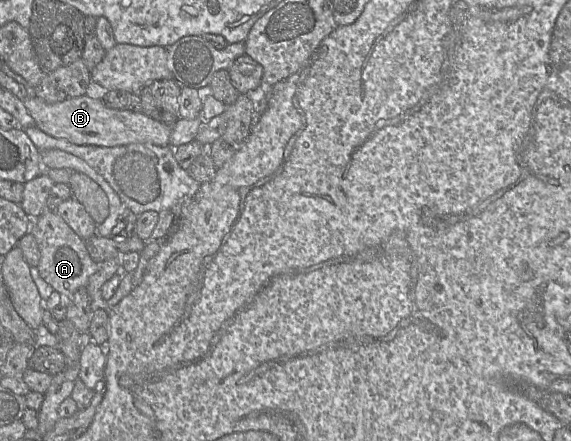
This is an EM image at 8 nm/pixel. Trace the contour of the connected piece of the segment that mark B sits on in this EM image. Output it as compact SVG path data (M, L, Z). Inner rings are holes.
M83 95L68 97L62 102L47 103L39 97L27 96L24 106L35 121L35 126L44 133L65 139L76 145L114 147L131 143L150 143L168 146L172 127L158 122L144 114L128 109L118 110L107 107L103 100Z

